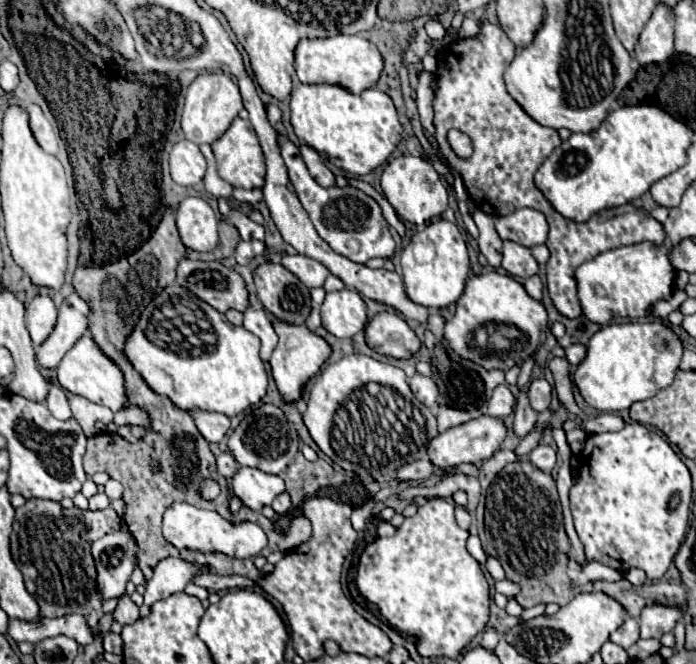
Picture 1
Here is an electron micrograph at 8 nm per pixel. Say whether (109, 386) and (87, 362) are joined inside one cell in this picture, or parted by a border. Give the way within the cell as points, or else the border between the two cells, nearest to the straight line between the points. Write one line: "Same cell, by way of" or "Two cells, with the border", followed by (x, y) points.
Same cell, by way of (97, 374)

